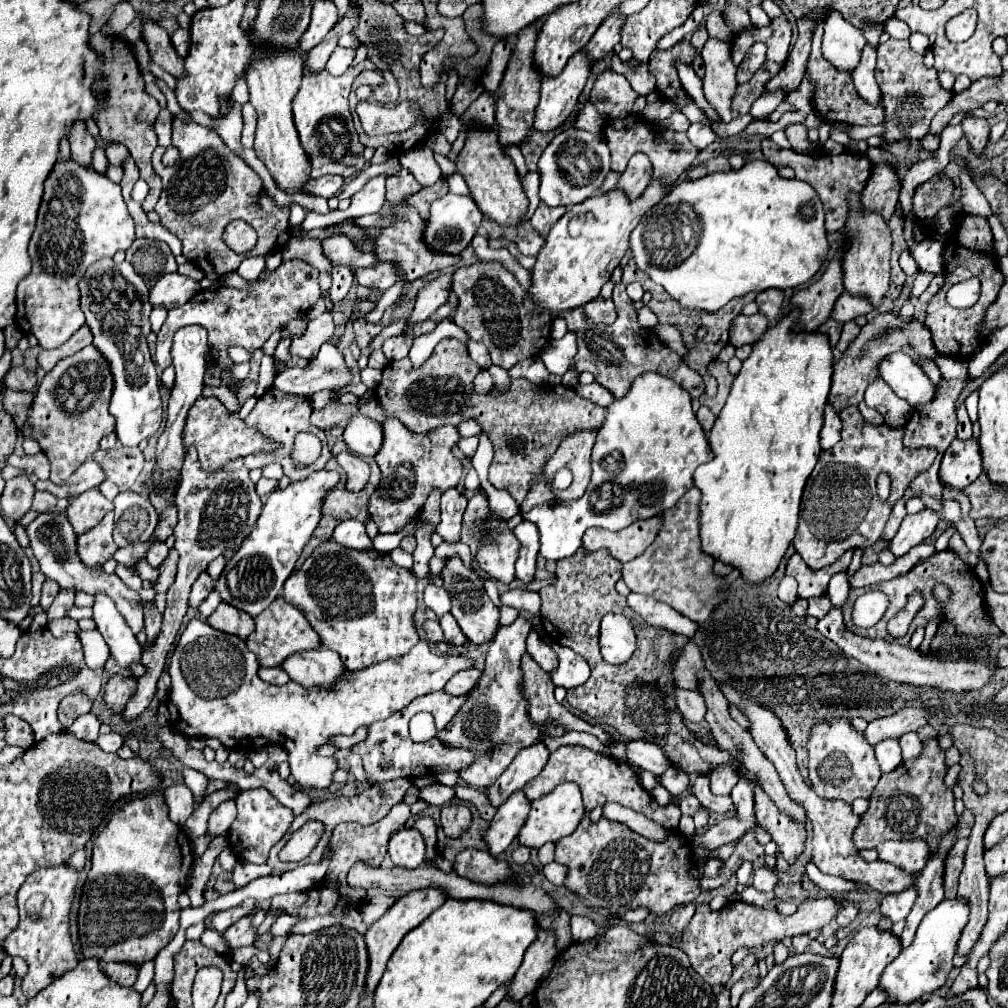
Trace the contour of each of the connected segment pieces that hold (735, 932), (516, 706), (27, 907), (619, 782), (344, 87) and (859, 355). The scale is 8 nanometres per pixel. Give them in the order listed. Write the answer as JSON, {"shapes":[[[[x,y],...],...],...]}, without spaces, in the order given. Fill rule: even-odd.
{"shapes":[[[[831,896],[803,900],[793,916],[781,916],[777,910],[749,906],[741,900],[727,904],[719,912],[709,910],[707,904],[699,904],[687,932],[683,932],[679,942],[673,942],[671,936],[665,932],[651,936],[651,942],[657,940],[659,944],[671,944],[671,946],[681,948],[689,956],[691,966],[699,972],[699,976],[703,976],[705,982],[709,982],[711,986],[715,984],[725,986],[727,980],[731,978],[731,970],[733,970],[731,956],[737,948],[763,946],[767,942],[779,942],[783,938],[793,938],[797,934],[809,934],[811,930],[821,930],[839,914],[839,908],[841,908],[841,902]]],[[[517,618],[513,624],[501,626],[497,630],[493,644],[489,646],[487,664],[479,680],[479,688],[469,694],[469,700],[459,710],[459,716],[455,716],[455,720],[451,720],[451,724],[447,724],[443,732],[439,732],[439,736],[443,736],[443,742],[447,744],[467,744],[467,748],[475,748],[479,752],[483,752],[483,748],[489,748],[491,744],[499,744],[493,756],[487,756],[487,760],[483,760],[481,756],[479,764],[471,764],[471,768],[459,774],[461,780],[469,786],[483,788],[493,784],[513,762],[515,754],[521,748],[531,746],[541,738],[539,730],[529,720],[527,702],[519,694],[519,658],[525,652],[525,638],[529,632],[531,624],[525,618]]],[[[69,864],[45,866],[29,874],[17,892],[19,926],[15,928],[15,932],[11,932],[11,936],[7,936],[3,950],[9,956],[21,956],[29,966],[27,974],[21,978],[21,988],[27,998],[33,998],[39,990],[43,990],[43,986],[51,984],[51,980],[55,980],[63,972],[75,968],[75,964],[79,962],[69,936],[69,914],[75,900],[79,874],[81,870]]],[[[557,748],[555,752],[551,752],[549,756],[549,762],[545,764],[543,772],[533,778],[531,782],[525,784],[523,792],[527,794],[529,800],[537,800],[539,796],[545,796],[547,792],[551,792],[557,784],[561,782],[575,782],[581,792],[583,792],[583,802],[585,802],[585,810],[591,812],[595,806],[601,806],[605,802],[619,802],[621,806],[627,806],[643,816],[647,816],[649,820],[661,824],[663,828],[667,830],[675,830],[677,824],[679,824],[679,818],[681,818],[681,810],[675,806],[675,804],[667,804],[667,806],[661,806],[655,802],[653,796],[649,796],[641,784],[639,784],[639,778],[635,772],[631,772],[631,768],[627,768],[627,764],[615,760],[615,758],[609,758],[609,756],[603,756],[603,754],[597,754],[589,748]]],[[[365,59],[359,66],[349,68],[341,76],[331,76],[327,70],[321,72],[303,70],[301,88],[293,100],[293,118],[301,144],[313,166],[311,178],[319,178],[325,174],[339,174],[343,178],[349,178],[349,176],[357,176],[365,166],[365,158],[363,158],[365,146],[359,142],[359,134],[355,132],[349,100],[347,100],[353,80],[365,68],[375,68],[375,66],[369,59]]],[[[883,312],[871,318],[859,332],[859,336],[849,344],[845,350],[843,358],[833,366],[833,384],[831,384],[831,394],[829,402],[835,404],[835,410],[845,410],[849,406],[857,406],[863,402],[865,388],[879,378],[879,364],[887,356],[901,352],[905,348],[913,348],[919,356],[925,360],[935,360],[937,350],[931,340],[931,332],[925,324],[921,324],[917,318],[911,318],[909,322],[899,314],[899,312]]]]}

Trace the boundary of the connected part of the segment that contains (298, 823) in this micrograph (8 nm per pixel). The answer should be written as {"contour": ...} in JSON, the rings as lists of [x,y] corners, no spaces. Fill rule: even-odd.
{"contour":[[[389,780],[389,782],[383,782],[383,784],[375,784],[375,786],[369,786],[369,788],[365,788],[361,794],[357,794],[357,796],[351,796],[351,798],[347,798],[347,796],[337,796],[337,798],[331,798],[331,800],[325,800],[325,802],[315,802],[315,804],[311,804],[305,812],[301,812],[299,816],[295,816],[295,820],[293,820],[293,824],[291,824],[291,828],[289,828],[289,832],[287,832],[287,836],[283,836],[273,848],[271,848],[271,854],[269,854],[269,860],[267,860],[267,864],[277,872],[283,872],[283,870],[292,870],[298,866],[298,863],[287,863],[279,862],[279,858],[277,858],[277,854],[279,854],[279,850],[283,848],[283,844],[289,840],[289,834],[293,834],[295,830],[299,830],[307,820],[321,820],[323,824],[325,824],[325,834],[323,834],[323,838],[321,838],[321,842],[317,844],[317,848],[303,860],[303,864],[309,864],[309,862],[317,862],[321,856],[323,856],[323,850],[325,850],[325,846],[327,846],[327,842],[329,842],[329,838],[331,838],[331,834],[333,834],[333,828],[339,824],[339,822],[359,822],[359,824],[363,824],[363,826],[369,826],[369,824],[375,824],[375,822],[379,822],[383,816],[387,816],[387,812],[391,810],[391,806],[393,804],[397,804],[397,802],[401,802],[403,800],[403,796],[405,796],[405,792],[411,788],[413,784],[411,784],[411,780]]]}

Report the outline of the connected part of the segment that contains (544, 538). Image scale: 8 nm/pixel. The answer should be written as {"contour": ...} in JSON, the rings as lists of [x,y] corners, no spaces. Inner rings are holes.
{"contour":[[[645,372],[631,384],[629,394],[615,400],[607,410],[595,444],[593,476],[587,492],[579,500],[535,506],[523,518],[539,526],[539,554],[557,562],[581,546],[581,538],[591,526],[623,530],[635,520],[669,510],[693,486],[695,468],[709,458],[707,438],[691,410],[691,396],[673,380],[657,372]],[[643,484],[645,492],[635,492]]]}

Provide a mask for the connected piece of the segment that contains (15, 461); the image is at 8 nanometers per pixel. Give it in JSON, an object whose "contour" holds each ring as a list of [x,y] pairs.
{"contour":[[[39,452],[35,456],[23,456],[23,458],[17,458],[17,455],[12,454],[7,458],[6,464],[19,468],[19,470],[33,472],[39,480],[49,478],[49,460],[47,460],[47,456],[43,452]]]}

